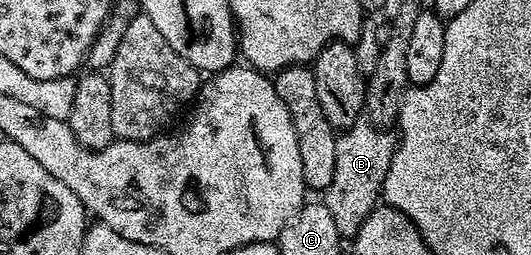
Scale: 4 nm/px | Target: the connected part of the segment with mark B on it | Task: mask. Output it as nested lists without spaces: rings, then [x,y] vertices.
[[[357,122],[336,137],[334,178],[323,191],[322,202],[332,214],[341,237],[355,237],[366,216],[378,204],[383,182],[397,147],[395,137],[388,134],[391,133],[372,127],[367,122]]]

